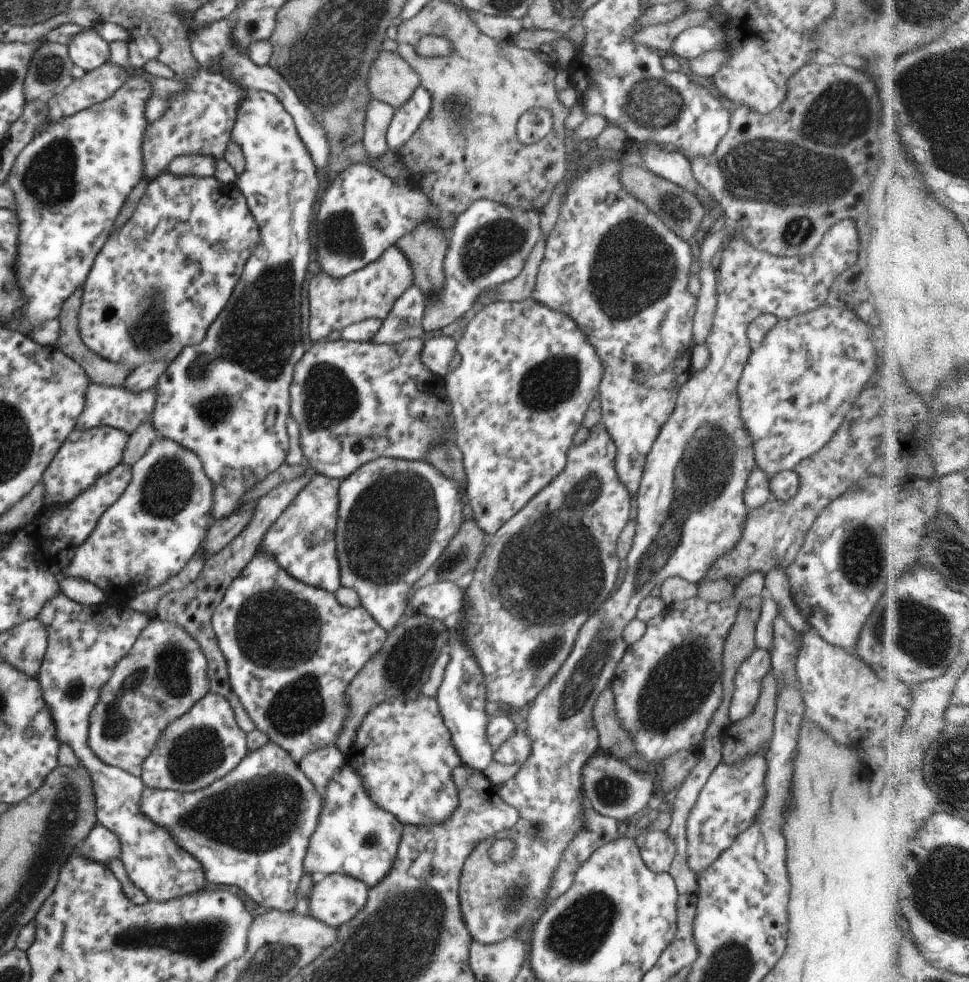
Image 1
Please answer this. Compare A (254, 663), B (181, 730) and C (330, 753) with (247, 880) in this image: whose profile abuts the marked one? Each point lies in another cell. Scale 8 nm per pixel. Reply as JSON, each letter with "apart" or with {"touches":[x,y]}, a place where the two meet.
{"A":{"touches":[284,750]},"B":{"touches":[199,788]},"C":{"touches":[310,781]}}

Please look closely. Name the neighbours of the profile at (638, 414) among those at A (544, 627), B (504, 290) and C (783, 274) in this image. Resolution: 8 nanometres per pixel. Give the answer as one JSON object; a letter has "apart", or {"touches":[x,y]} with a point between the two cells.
{"A":{"touches":[613,459]},"B":{"touches":[537,266]},"C":{"touches":[659,430]}}

